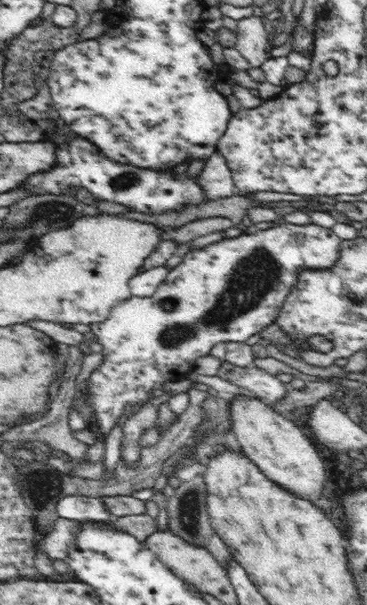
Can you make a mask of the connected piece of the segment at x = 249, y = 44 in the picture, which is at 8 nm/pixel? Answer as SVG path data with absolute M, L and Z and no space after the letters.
M243 18L237 21L237 41L235 49L248 60L252 68L260 65L270 58L268 53L269 34L264 27L264 18Z

